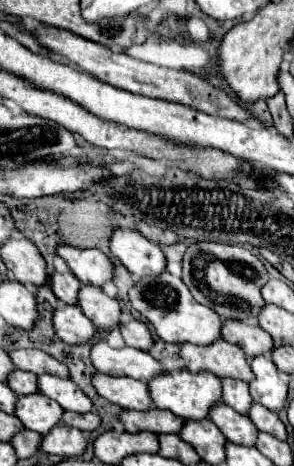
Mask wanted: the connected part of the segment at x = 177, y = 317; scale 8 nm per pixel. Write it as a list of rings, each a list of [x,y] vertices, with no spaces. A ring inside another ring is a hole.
[[[170,273],[160,275],[158,279],[148,277],[140,279],[132,289],[130,289],[130,301],[132,307],[138,309],[156,329],[160,339],[168,343],[194,343],[194,345],[212,345],[214,341],[222,339],[222,319],[216,311],[210,307],[198,303],[184,281],[180,277],[174,277]]]

